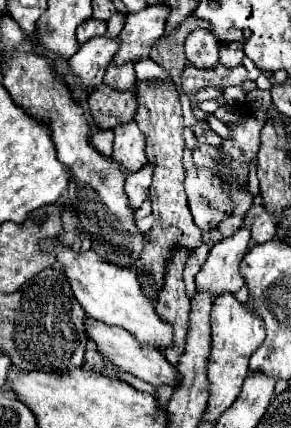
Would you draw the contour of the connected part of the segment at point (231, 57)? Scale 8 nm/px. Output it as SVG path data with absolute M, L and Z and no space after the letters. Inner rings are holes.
M230 43L228 49L220 49L220 65L224 65L226 69L234 69L242 63L244 51L240 43Z

